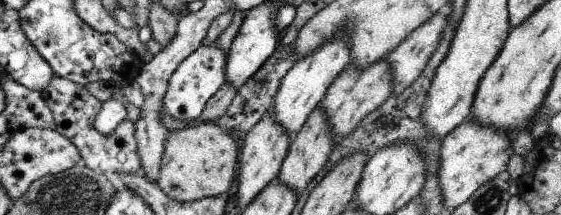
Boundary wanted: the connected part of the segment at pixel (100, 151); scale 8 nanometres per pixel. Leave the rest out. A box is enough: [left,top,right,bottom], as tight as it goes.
[41,75,140,175]

